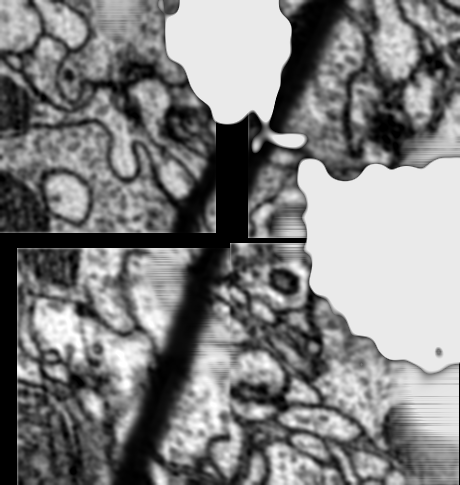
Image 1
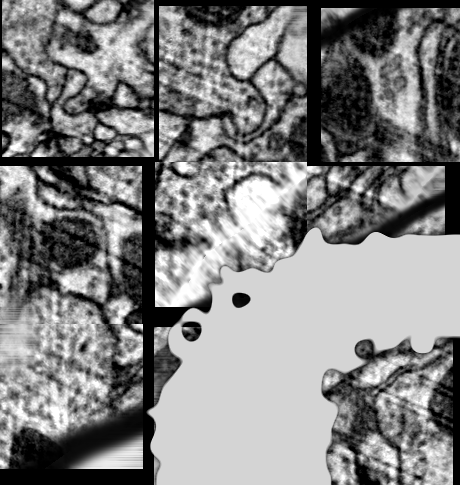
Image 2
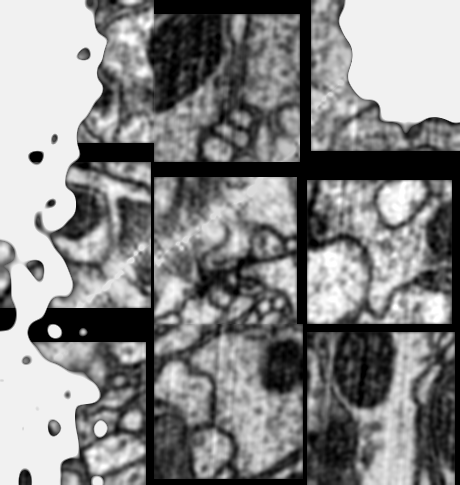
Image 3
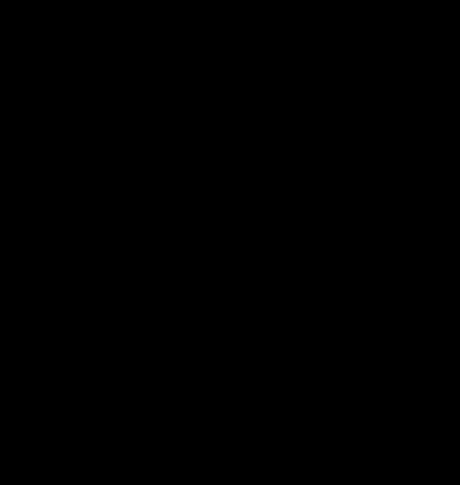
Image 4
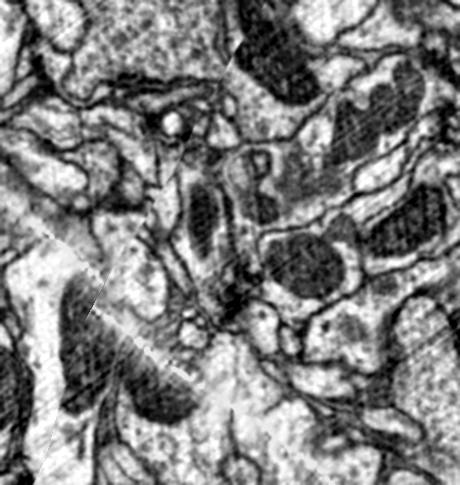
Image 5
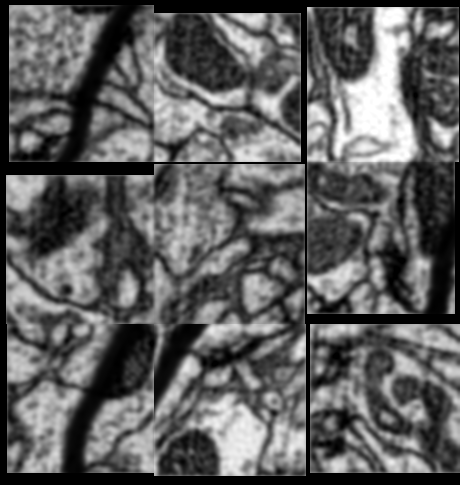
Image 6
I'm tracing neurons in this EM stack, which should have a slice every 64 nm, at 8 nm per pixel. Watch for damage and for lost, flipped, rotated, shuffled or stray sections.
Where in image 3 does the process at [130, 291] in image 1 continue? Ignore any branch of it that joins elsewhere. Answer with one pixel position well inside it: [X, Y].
[327, 284]

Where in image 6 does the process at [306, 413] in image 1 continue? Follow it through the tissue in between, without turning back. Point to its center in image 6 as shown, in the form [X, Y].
[258, 292]

